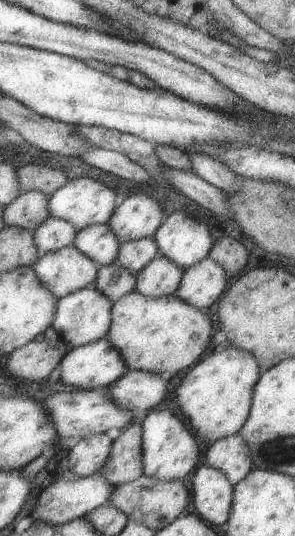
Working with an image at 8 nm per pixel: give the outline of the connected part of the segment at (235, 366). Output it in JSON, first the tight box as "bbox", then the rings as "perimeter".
{"bbox":[176,345,260,445],"perimeter":[[[231,345],[202,359],[184,375],[176,389],[176,401],[202,445],[240,433],[249,416],[252,390],[260,374],[255,357]]]}

